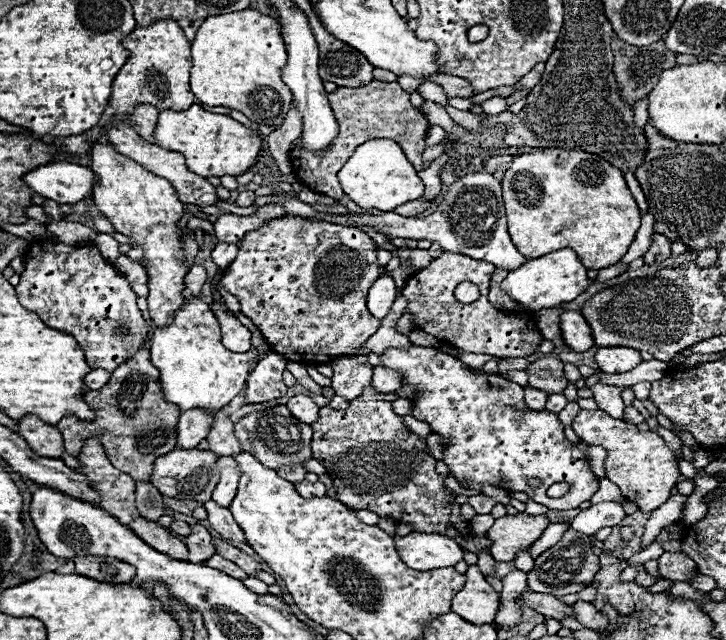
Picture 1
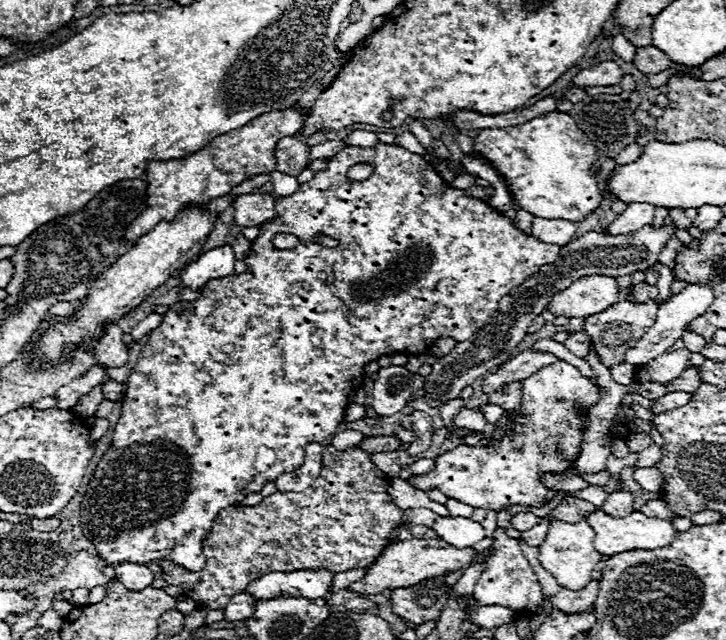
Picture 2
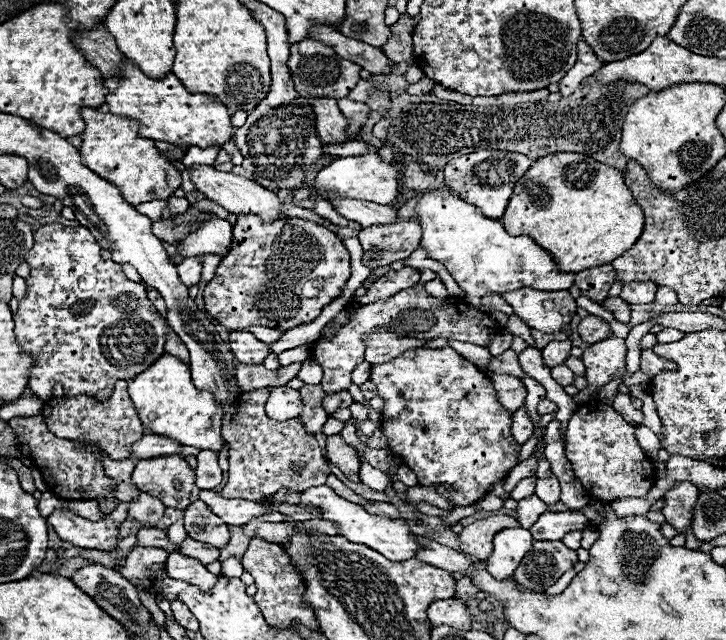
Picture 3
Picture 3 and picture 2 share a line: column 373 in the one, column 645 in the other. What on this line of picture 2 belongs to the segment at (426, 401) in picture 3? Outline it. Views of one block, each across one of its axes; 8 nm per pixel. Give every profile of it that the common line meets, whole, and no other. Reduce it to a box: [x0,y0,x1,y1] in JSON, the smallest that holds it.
[636,348,690,384]

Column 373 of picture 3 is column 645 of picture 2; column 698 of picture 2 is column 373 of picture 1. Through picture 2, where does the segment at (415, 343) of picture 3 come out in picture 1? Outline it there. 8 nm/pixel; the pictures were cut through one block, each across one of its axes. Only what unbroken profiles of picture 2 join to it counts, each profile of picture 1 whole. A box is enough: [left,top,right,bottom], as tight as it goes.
[368,276,398,318]

